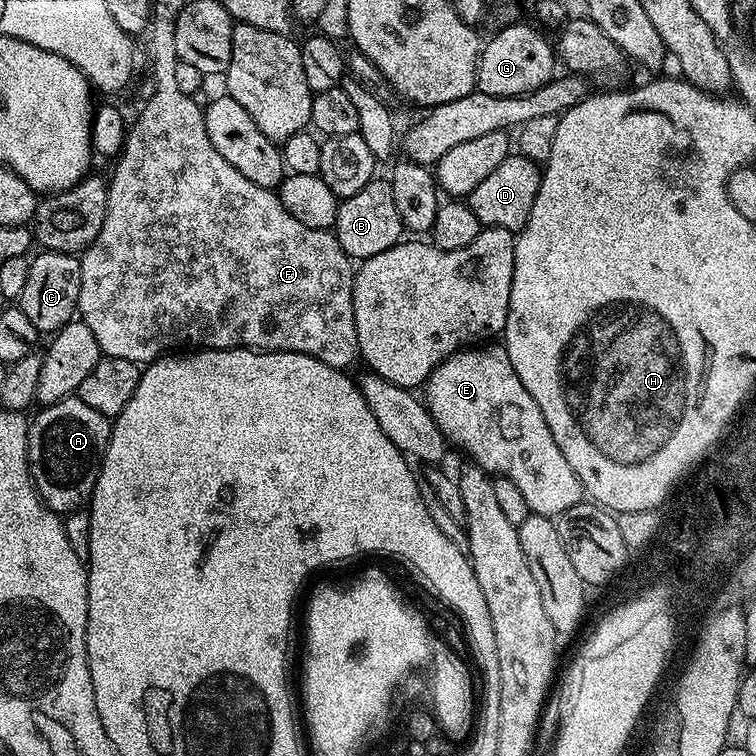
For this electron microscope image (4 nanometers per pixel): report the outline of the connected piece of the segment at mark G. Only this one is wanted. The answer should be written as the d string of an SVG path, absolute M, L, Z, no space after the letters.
M508 22L503 25L497 36L487 37L486 43L480 49L480 65L476 67L476 85L479 91L486 94L494 94L495 96L524 96L527 92L533 92L553 79L552 72L558 68L558 56L548 45L548 40L536 28L531 28L528 24L520 24L521 22Z

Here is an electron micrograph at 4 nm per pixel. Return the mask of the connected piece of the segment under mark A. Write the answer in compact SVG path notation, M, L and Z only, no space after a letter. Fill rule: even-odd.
M76 394L66 397L65 400L59 400L53 404L41 407L39 410L41 412L38 413L36 417L33 415L28 425L28 473L32 475L32 485L35 486L36 493L40 495L44 507L50 509L51 512L67 514L83 509L85 505L91 501L92 491L96 485L96 479L100 473L100 467L102 466L104 455L108 449L108 443L112 437L112 424L110 423L109 417L98 414L98 410L86 406L86 402L82 402L79 395Z

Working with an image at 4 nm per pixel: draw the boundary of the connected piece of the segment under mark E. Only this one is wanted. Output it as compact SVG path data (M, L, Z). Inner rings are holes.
M472 346L447 356L428 375L422 388L423 403L449 445L457 444L462 451L469 452L471 459L478 462L485 472L511 480L518 490L522 490L529 513L555 518L570 506L581 503L580 479L574 474L570 462L566 462L562 450L558 450L558 442L554 442L546 418L542 418L538 402L534 402L526 386L522 386L508 351L503 346L488 347L492 346Z

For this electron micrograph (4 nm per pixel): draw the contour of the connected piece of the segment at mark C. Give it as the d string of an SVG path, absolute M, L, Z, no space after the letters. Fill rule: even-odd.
M47 250L37 251L37 256L33 255L30 260L30 274L26 277L26 286L22 286L22 294L18 301L18 307L26 314L26 318L30 318L30 322L34 322L34 326L41 334L55 334L60 331L62 326L66 326L77 315L78 312L78 294L82 286L82 278L80 277L80 256L71 252L50 252Z

